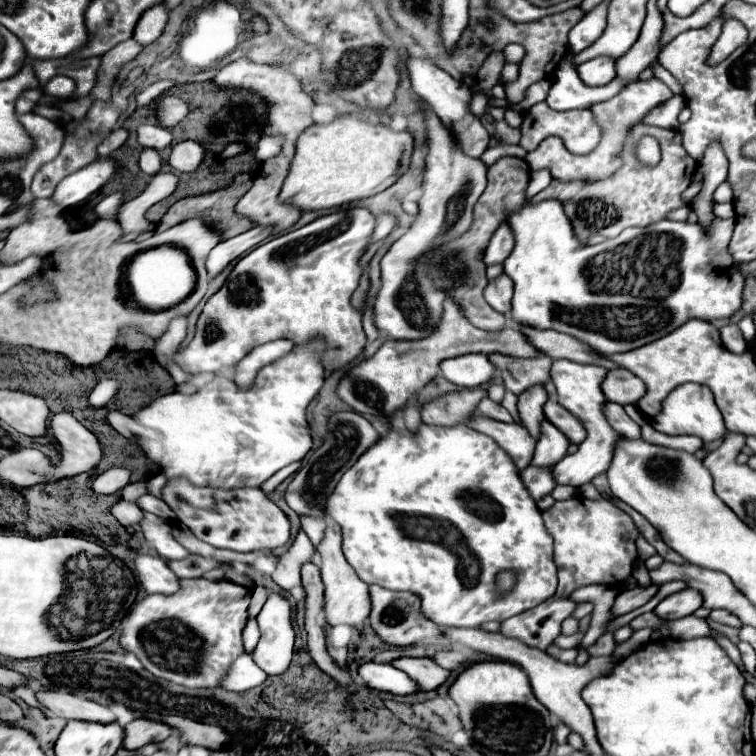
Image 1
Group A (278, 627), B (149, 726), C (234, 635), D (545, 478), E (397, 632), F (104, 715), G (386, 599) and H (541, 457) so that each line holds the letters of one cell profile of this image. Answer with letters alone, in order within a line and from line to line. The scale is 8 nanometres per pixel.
A
B
C
D
E G
F
H

